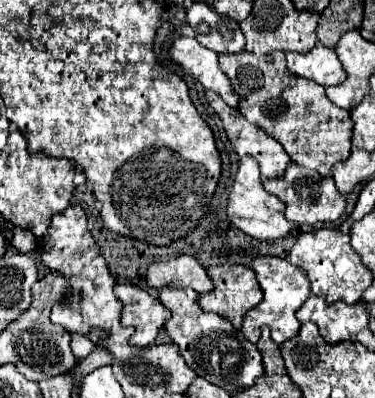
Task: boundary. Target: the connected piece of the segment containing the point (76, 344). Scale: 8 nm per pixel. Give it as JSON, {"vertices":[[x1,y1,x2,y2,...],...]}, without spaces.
{"vertices":[[72,335,72,351,76,359,84,359,94,349,94,343,82,335]]}

